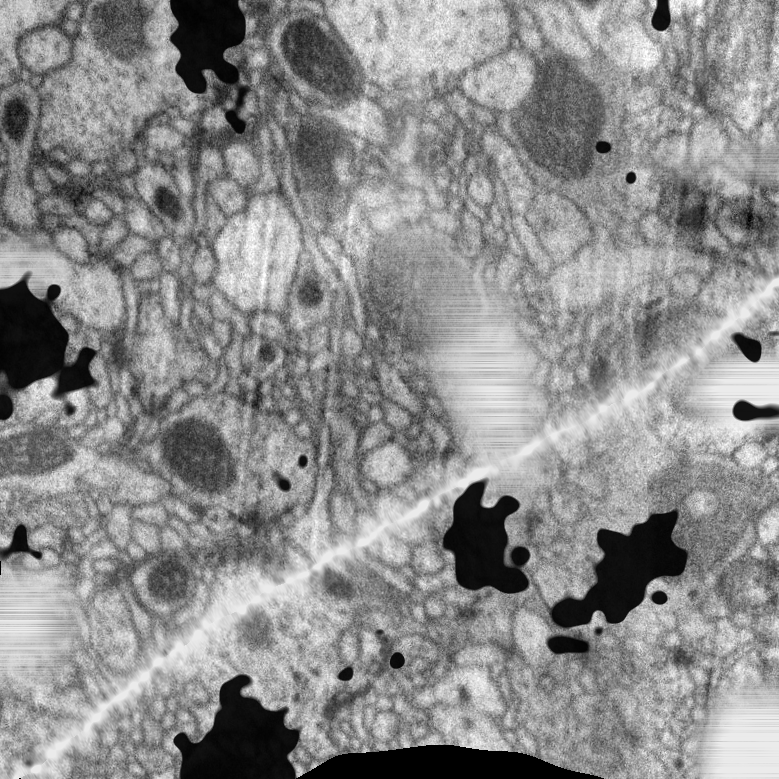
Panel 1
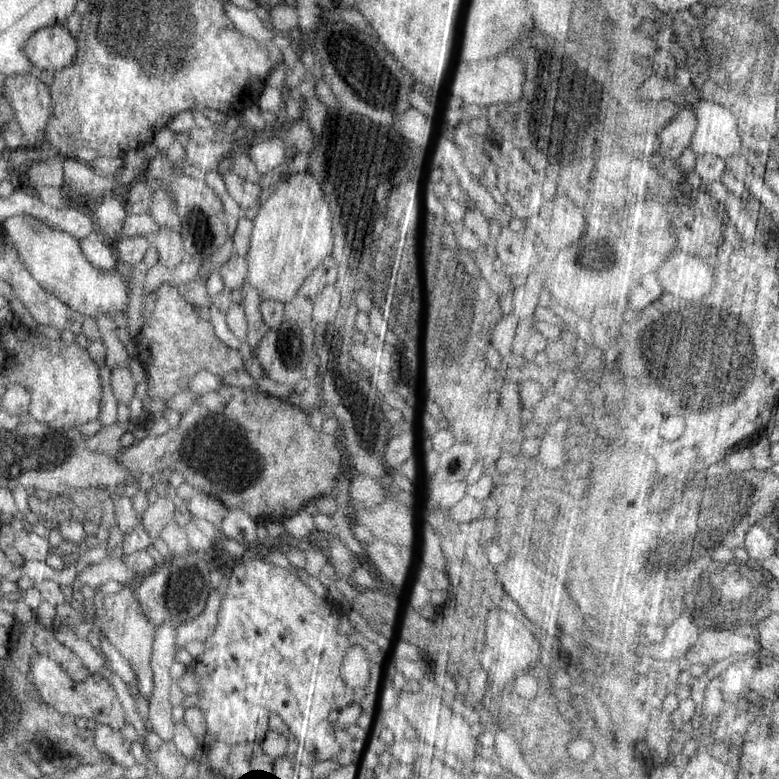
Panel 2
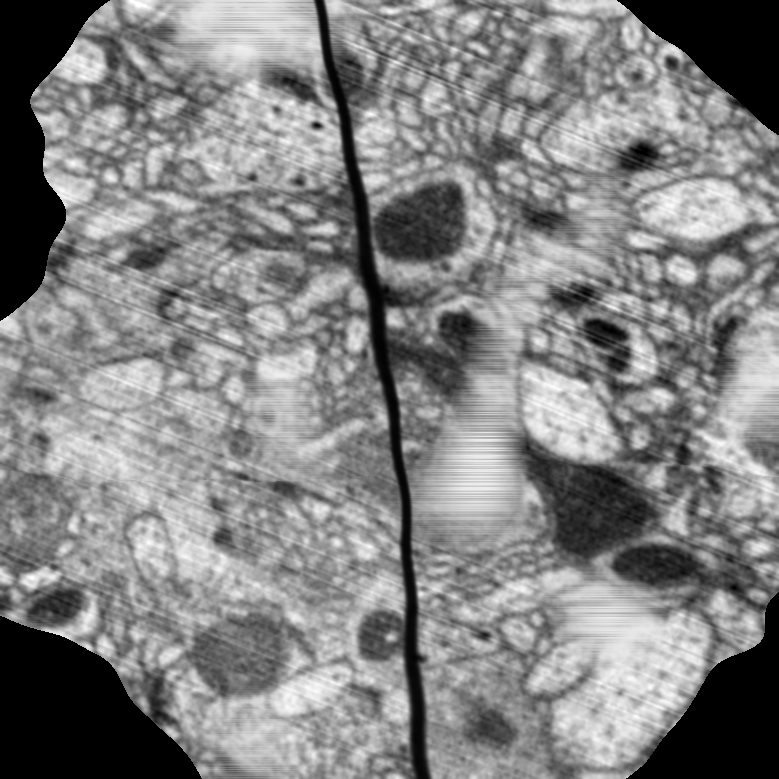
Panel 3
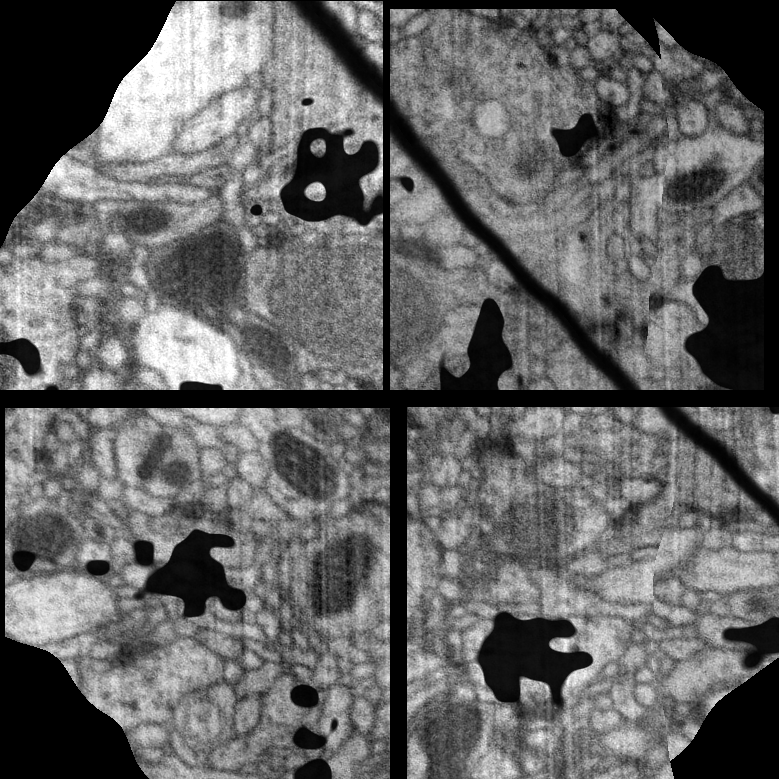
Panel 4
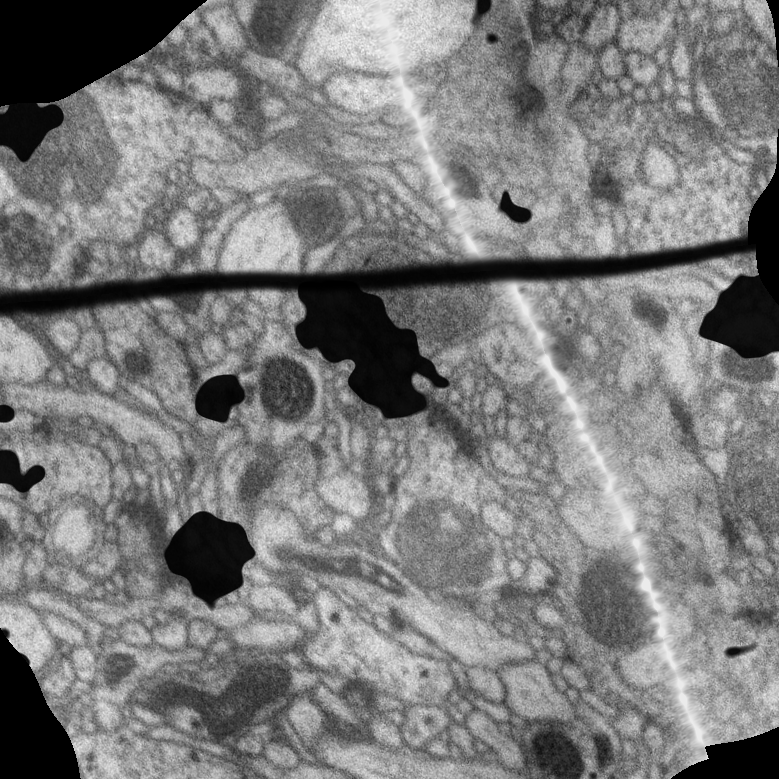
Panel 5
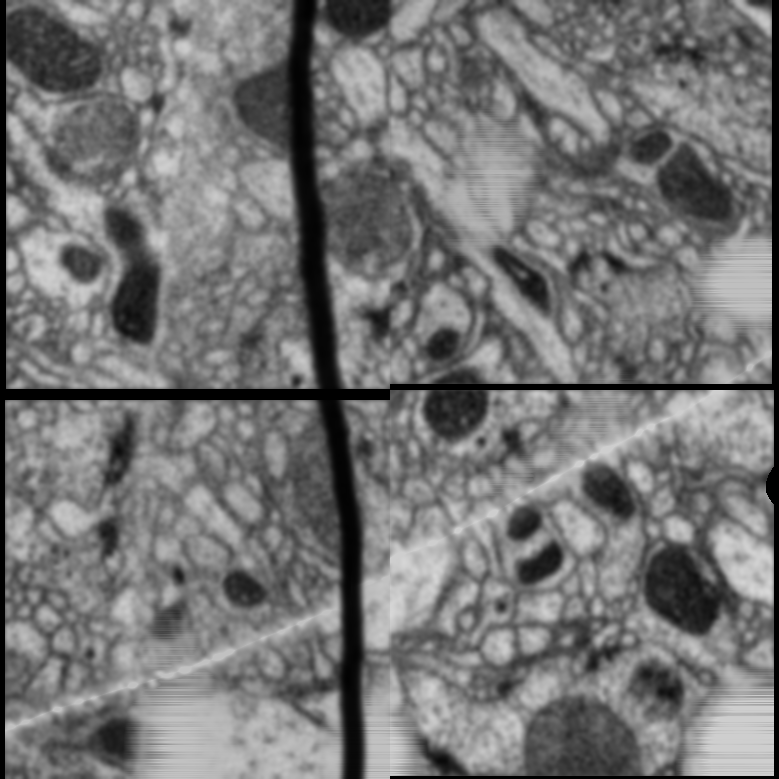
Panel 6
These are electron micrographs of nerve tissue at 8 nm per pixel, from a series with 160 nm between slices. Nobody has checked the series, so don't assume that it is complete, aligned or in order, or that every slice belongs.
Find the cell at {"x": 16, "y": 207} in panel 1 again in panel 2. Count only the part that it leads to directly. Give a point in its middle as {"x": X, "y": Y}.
{"x": 29, "y": 98}

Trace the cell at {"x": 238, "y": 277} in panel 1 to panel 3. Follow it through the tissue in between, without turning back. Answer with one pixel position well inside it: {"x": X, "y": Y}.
{"x": 564, "y": 415}

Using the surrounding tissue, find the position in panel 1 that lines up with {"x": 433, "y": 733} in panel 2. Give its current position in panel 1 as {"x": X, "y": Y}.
{"x": 459, "y": 731}

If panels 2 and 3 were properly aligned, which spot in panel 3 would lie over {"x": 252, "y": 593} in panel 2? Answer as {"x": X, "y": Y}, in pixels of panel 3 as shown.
{"x": 328, "y": 146}

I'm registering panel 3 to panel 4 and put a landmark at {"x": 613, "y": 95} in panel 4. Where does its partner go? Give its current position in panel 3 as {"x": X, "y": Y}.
{"x": 157, "y": 715}

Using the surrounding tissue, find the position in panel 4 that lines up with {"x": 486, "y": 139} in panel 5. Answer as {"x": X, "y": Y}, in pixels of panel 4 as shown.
{"x": 342, "y": 103}

